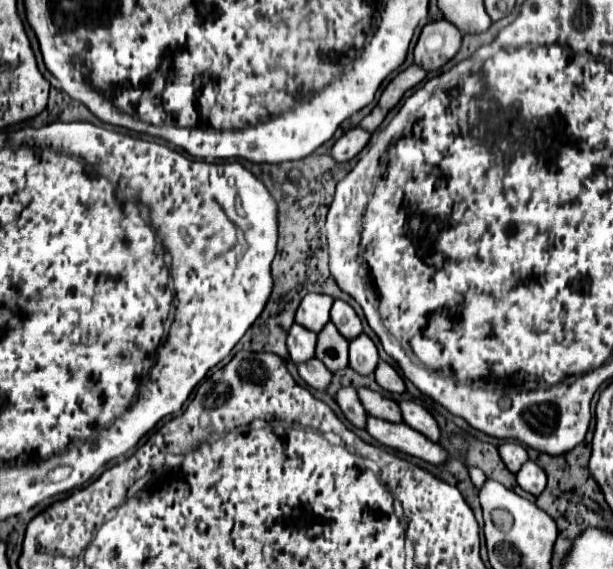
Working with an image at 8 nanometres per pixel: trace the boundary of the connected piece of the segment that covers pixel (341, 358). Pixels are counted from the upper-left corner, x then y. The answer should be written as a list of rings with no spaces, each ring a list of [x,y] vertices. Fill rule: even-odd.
[[[333,322],[325,324],[325,328],[317,334],[317,348],[315,348],[315,358],[319,358],[327,370],[337,372],[347,366],[347,348],[349,340],[345,340]]]

